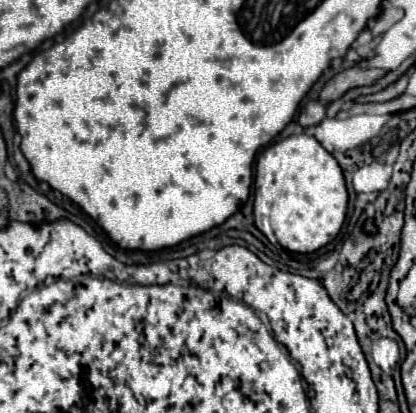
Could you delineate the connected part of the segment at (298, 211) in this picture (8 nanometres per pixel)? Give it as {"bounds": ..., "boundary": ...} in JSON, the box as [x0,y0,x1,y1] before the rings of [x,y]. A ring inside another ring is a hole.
{"bounds":[253,134,348,254],"boundary":[[[308,134],[270,144],[255,162],[253,215],[255,226],[275,246],[308,254],[336,238],[346,218],[348,192],[334,156]]]}

